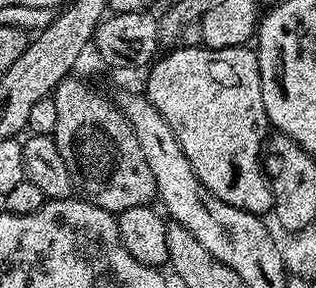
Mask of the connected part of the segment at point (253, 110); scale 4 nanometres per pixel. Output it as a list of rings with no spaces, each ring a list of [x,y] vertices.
[[[181,44],[162,53],[147,73],[143,93],[167,120],[203,188],[243,212],[268,215],[273,193],[263,169],[263,147],[271,127],[263,108],[256,49],[244,45],[211,50],[204,44]]]

